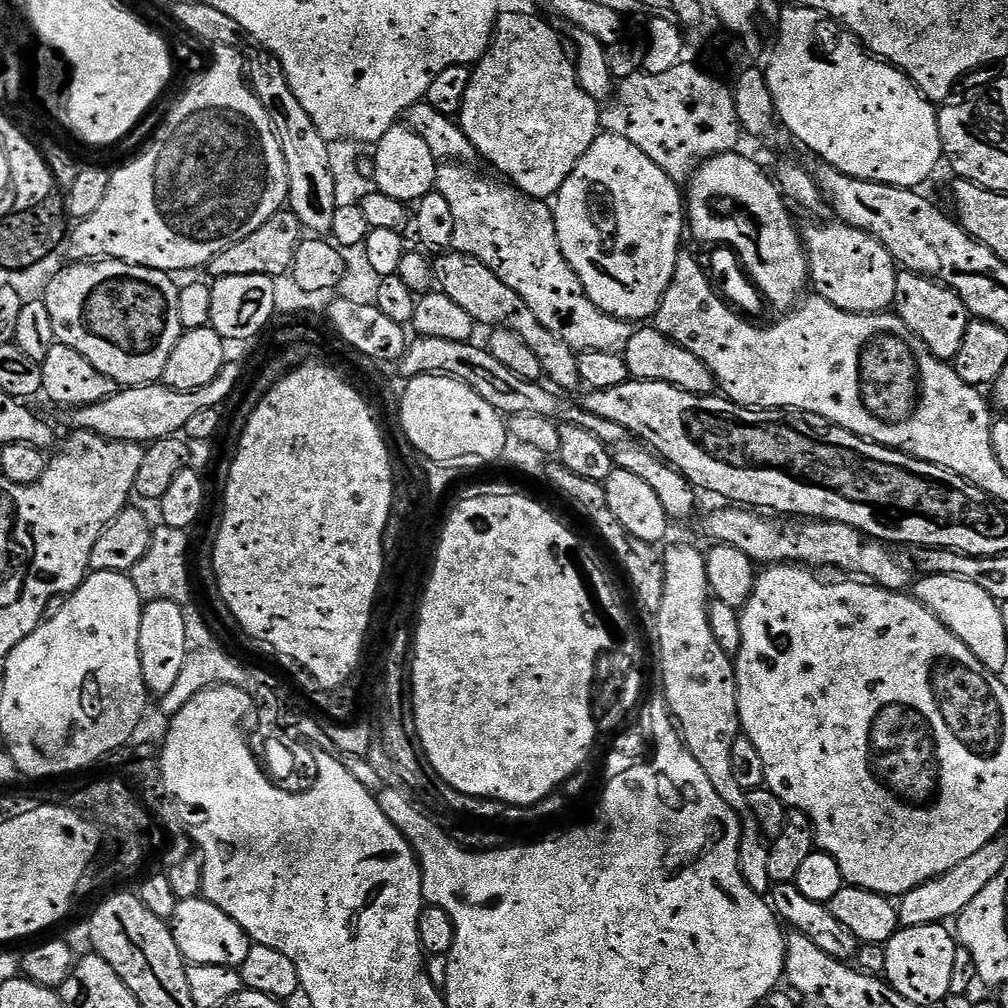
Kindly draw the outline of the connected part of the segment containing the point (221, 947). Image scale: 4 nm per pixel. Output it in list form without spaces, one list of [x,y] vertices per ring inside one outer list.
[[[203,898],[181,899],[172,915],[170,927],[174,942],[178,942],[178,950],[188,964],[239,969],[240,964],[246,962],[246,954],[250,954],[253,946],[247,932],[242,930],[242,926],[238,926],[238,922],[234,922],[234,918],[230,918],[221,908]]]

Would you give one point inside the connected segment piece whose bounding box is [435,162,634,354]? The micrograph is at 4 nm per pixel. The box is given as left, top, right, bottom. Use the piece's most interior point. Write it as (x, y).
(515, 235)

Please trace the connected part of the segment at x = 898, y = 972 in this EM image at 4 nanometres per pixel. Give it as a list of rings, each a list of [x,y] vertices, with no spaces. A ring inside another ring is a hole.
[[[927,924],[900,928],[888,939],[884,949],[883,979],[902,998],[917,1006],[947,1001],[950,995],[950,978],[954,971],[954,954],[958,940],[944,924]]]

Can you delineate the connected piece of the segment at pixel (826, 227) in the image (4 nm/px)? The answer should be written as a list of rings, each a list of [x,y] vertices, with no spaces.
[[[843,222],[812,224],[802,232],[802,239],[810,257],[810,280],[815,295],[826,298],[838,310],[854,314],[886,312],[896,302],[896,260],[869,232],[851,228]]]

